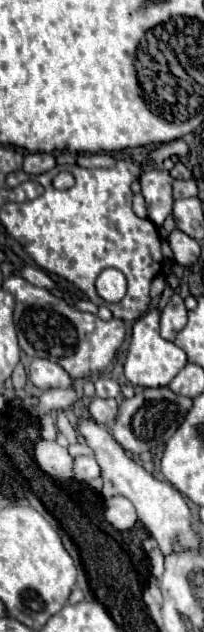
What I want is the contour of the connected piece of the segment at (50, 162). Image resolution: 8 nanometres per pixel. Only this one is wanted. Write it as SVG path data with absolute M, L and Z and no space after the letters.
M27 154L23 160L25 174L43 174L55 168L55 158L51 154Z

